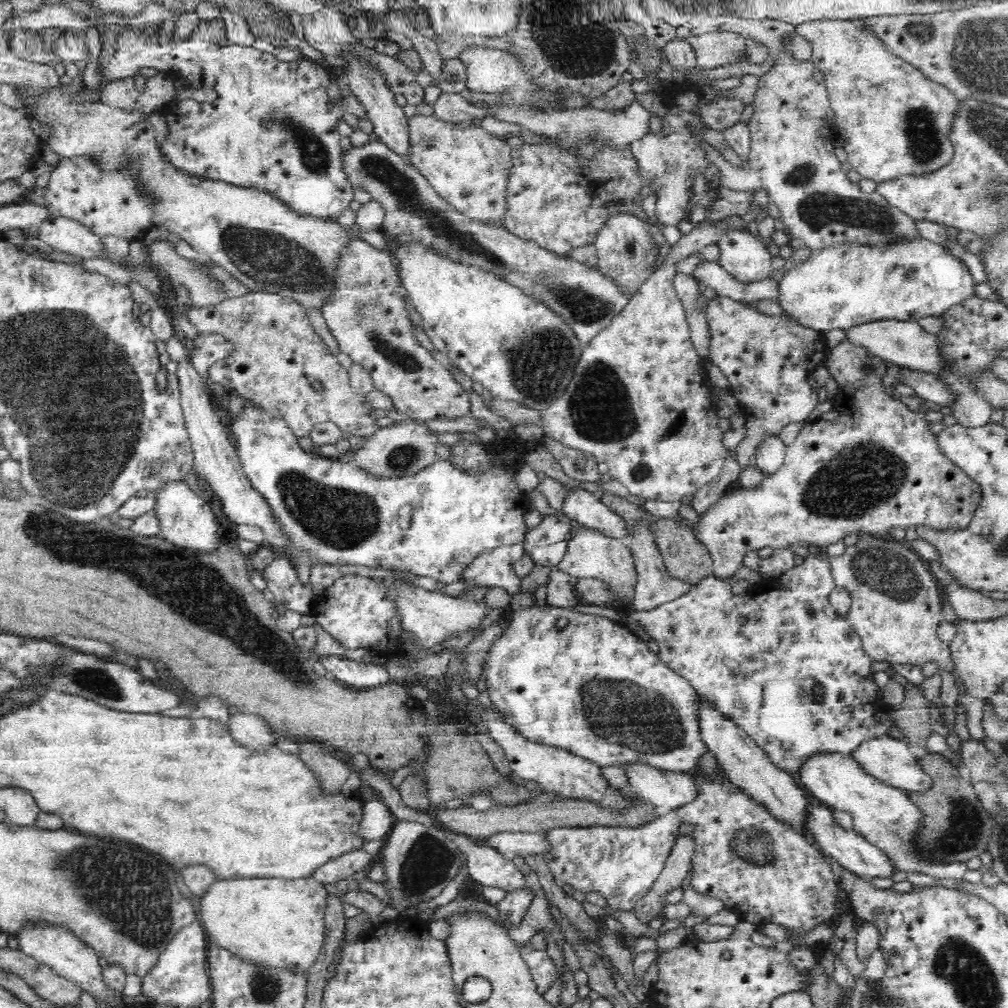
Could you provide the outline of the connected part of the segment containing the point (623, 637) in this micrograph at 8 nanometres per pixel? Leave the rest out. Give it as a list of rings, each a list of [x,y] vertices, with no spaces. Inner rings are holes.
[[[534,602],[526,608],[511,608],[507,611],[506,609],[494,614],[495,618],[504,619],[506,628],[502,630],[502,634],[494,640],[494,644],[486,652],[486,664],[482,666],[482,678],[486,684],[485,688],[488,688],[491,704],[497,708],[503,721],[511,726],[524,741],[567,750],[567,752],[586,758],[602,768],[624,766],[624,764],[646,764],[654,769],[691,774],[698,769],[698,766],[702,764],[704,754],[708,754],[708,745],[703,741],[700,731],[700,696],[685,678],[676,674],[661,661],[658,655],[652,653],[642,638],[633,634],[630,628],[618,624],[618,621],[595,614],[574,612],[568,607],[552,606],[548,603],[539,606]]]

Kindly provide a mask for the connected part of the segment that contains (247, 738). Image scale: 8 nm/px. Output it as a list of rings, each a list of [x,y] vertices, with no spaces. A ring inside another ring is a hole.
[[[236,712],[229,716],[227,724],[232,738],[242,742],[242,746],[266,746],[266,742],[274,740],[264,720],[254,714]]]

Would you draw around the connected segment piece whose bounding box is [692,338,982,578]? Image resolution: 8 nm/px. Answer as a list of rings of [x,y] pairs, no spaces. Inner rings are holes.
[[[845,338],[829,352],[826,368],[837,384],[837,393],[832,398],[833,410],[838,412],[834,422],[806,422],[798,438],[786,447],[782,467],[774,474],[765,475],[754,488],[731,486],[692,528],[695,540],[710,553],[716,577],[731,578],[740,570],[748,552],[762,548],[807,546],[825,550],[830,544],[859,532],[874,538],[888,538],[896,528],[926,527],[948,533],[967,530],[974,519],[982,498],[980,487],[940,447],[938,434],[932,432],[932,422],[923,413],[910,410],[900,398],[888,394],[884,378],[870,366],[872,351]]]

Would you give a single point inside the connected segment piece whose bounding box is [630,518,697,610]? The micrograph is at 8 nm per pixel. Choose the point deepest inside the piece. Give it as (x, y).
(655, 586)

